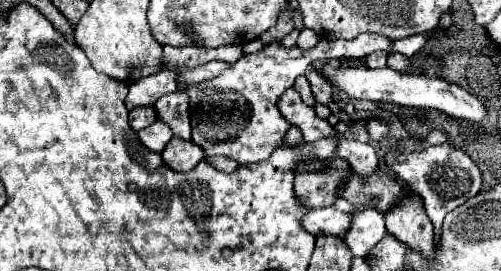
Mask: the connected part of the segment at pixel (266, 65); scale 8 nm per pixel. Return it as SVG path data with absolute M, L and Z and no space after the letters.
M359 34L351 40L321 40L307 52L299 50L297 46L283 48L279 42L271 42L259 52L243 54L231 68L227 68L227 72L221 72L211 80L203 80L203 84L185 86L177 80L177 74L153 74L145 76L143 80L135 80L129 86L125 104L127 110L139 106L153 106L155 100L167 92L185 92L191 102L211 102L207 106L195 106L191 112L193 142L203 148L205 156L225 156L239 164L259 162L265 160L283 142L289 124L279 112L279 96L293 86L295 78L303 74L309 64L317 60L365 58L367 54L373 54L377 50L389 54L391 46L393 40L379 34Z

